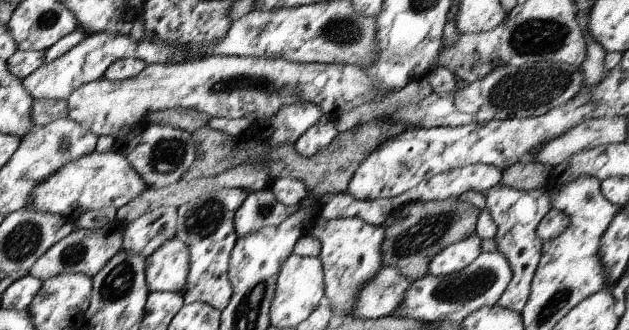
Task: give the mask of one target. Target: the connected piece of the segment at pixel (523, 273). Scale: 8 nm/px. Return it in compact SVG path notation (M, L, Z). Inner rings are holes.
M498 185L487 189L484 196L486 197L486 209L497 225L497 232L493 237L497 243L495 251L504 255L513 273L506 291L500 296L497 303L521 313L528 301L531 283L541 258L544 241L538 237L537 227L552 208L549 193L545 188L522 191Z

